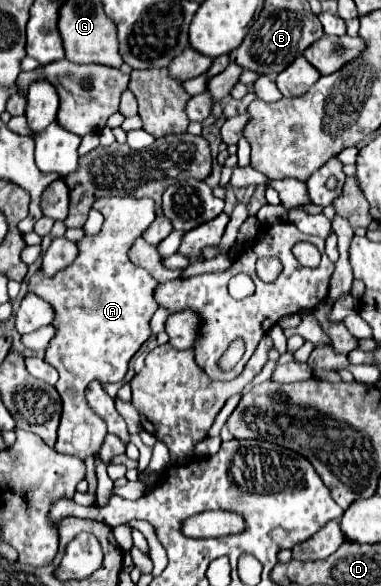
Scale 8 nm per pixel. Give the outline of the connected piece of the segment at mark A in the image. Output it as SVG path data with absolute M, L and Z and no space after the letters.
M99 198L93 204L105 216L103 230L97 236L87 236L79 246L79 256L53 278L35 272L29 280L29 290L49 300L55 308L57 334L49 342L45 362L57 368L57 392L63 400L63 414L57 430L55 450L81 460L93 456L105 440L105 422L89 410L85 388L91 380L116 383L125 378L129 360L151 336L149 320L157 310L153 290L157 280L147 270L129 260L129 250L141 232L153 222L153 200L149 198Z

